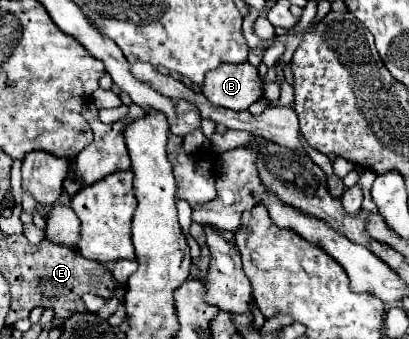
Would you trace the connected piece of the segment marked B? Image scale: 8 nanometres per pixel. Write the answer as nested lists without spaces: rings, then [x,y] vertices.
[[[249,62],[221,64],[219,68],[205,74],[201,92],[205,98],[221,108],[247,110],[253,102],[263,98],[265,82]]]

